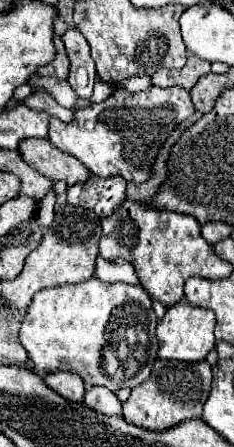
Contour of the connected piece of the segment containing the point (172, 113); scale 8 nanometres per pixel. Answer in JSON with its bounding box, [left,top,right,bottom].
[48,86,194,184]

